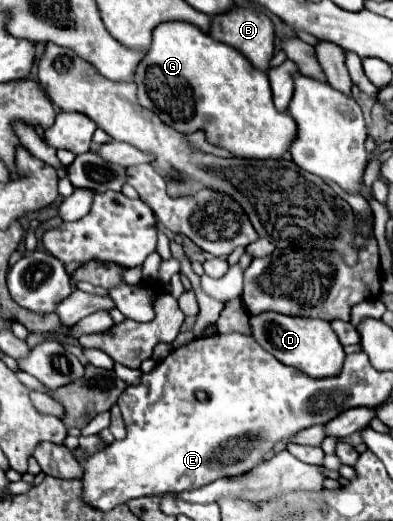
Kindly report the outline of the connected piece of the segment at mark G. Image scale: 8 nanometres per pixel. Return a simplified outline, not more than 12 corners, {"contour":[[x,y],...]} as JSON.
{"contour":[[164,22],[138,100],[238,158],[298,136],[266,72],[188,22]]}

